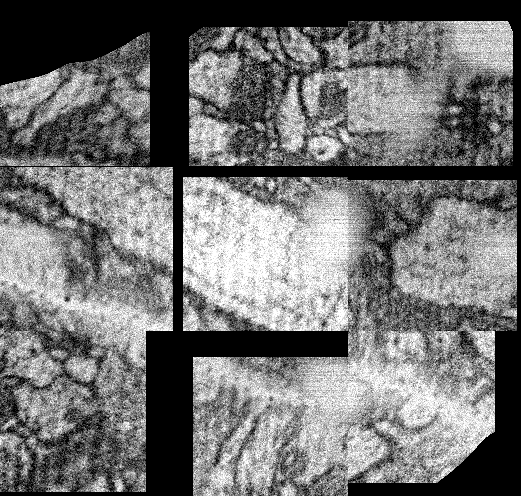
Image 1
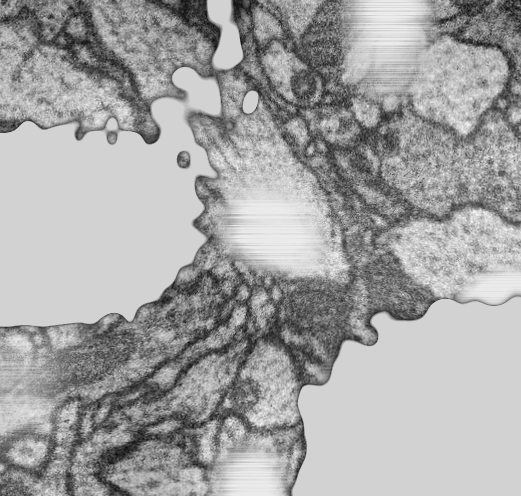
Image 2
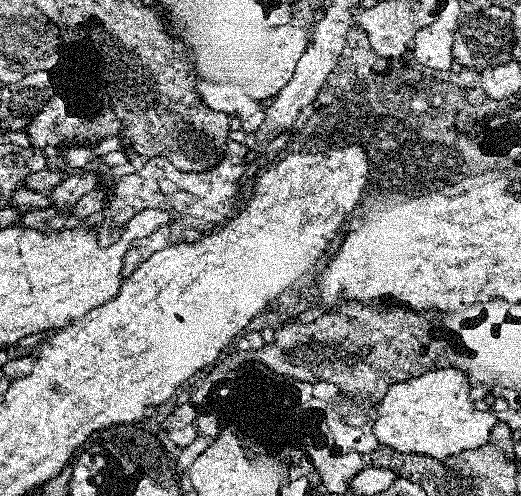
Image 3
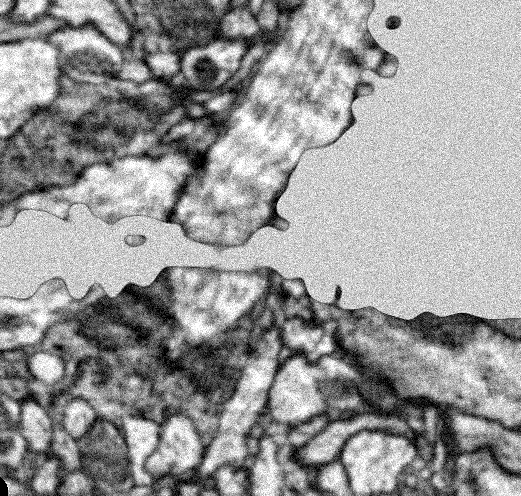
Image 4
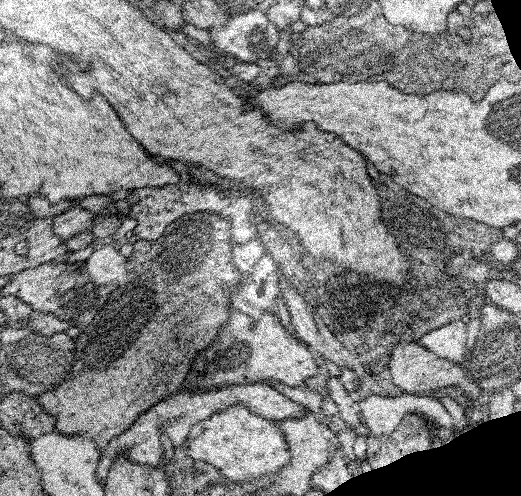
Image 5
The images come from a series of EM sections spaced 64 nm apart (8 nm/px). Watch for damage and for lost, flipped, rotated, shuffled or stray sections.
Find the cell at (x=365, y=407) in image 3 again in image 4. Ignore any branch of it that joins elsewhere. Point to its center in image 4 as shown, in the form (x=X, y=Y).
(x=89, y=58)

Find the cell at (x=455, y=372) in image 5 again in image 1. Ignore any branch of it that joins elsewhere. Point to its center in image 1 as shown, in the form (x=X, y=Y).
(x=349, y=456)

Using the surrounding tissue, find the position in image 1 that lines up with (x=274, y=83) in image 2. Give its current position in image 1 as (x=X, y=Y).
(x=217, y=154)

